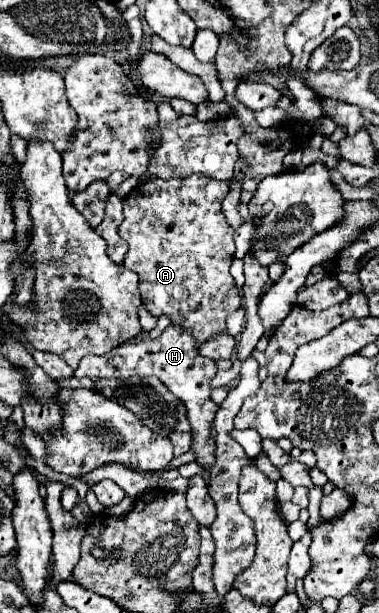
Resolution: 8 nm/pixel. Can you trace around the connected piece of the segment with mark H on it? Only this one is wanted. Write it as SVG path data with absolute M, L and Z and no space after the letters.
M169 325L161 337L147 339L143 343L129 343L121 345L107 355L87 355L81 359L75 377L89 377L89 379L101 379L101 377L117 377L117 379L129 379L129 377L159 377L159 381L177 397L187 409L187 421L191 425L193 443L191 451L195 453L195 461L201 467L203 473L209 473L209 467L213 467L215 459L215 439L211 437L211 425L217 413L217 403L211 399L211 381L217 373L217 367L211 359L201 357L199 349L195 347L195 339L185 333L181 327Z

